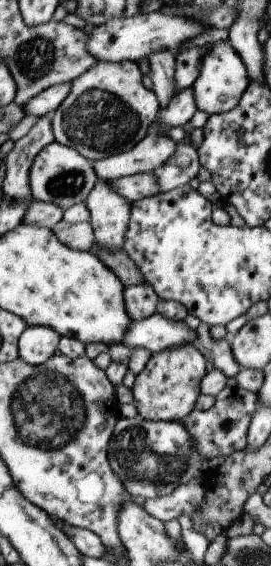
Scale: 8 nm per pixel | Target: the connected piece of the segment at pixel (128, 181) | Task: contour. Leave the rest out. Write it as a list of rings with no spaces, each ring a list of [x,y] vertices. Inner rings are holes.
[[[150,173],[128,175],[109,181],[109,188],[129,203],[159,193],[157,178]]]

